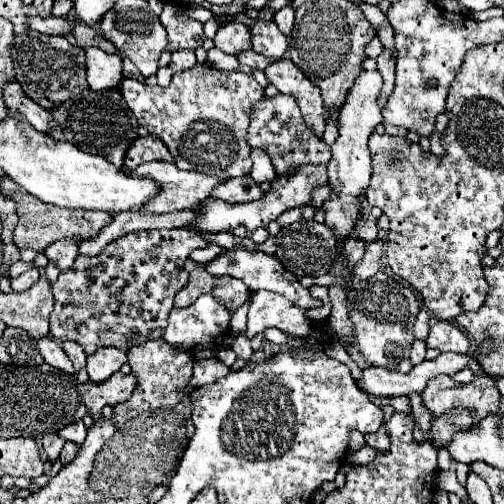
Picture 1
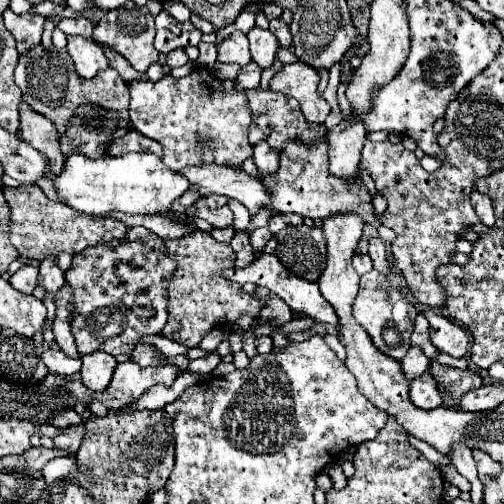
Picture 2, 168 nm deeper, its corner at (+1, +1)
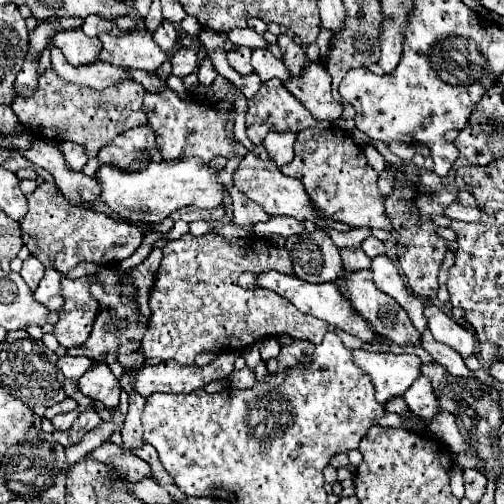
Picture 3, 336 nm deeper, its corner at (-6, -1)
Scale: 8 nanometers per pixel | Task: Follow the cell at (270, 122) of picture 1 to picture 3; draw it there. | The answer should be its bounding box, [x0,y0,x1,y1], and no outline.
[247,78,331,144]

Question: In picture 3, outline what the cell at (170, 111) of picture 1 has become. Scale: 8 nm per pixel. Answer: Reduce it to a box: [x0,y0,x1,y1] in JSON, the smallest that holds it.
[145,88,233,162]

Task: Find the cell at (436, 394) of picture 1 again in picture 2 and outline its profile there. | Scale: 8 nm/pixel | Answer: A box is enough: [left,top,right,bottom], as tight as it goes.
[410,372,442,410]

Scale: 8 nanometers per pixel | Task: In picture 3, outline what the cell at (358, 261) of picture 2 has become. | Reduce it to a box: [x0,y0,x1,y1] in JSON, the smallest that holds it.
[341,248,371,272]

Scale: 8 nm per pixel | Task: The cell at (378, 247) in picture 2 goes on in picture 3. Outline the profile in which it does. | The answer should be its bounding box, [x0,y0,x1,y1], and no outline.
[371,256,427,334]

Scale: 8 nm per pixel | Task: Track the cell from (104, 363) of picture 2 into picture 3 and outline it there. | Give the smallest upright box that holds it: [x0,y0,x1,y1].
[79,362,119,410]

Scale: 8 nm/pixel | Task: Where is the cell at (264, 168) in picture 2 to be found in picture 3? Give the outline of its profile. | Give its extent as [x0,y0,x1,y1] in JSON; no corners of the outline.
[263,132,297,166]

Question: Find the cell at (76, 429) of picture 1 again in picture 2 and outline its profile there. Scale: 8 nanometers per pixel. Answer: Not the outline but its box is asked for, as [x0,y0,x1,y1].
[52,410,82,430]

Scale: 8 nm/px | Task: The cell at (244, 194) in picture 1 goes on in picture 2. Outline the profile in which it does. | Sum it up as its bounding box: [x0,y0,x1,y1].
[194,194,228,208]

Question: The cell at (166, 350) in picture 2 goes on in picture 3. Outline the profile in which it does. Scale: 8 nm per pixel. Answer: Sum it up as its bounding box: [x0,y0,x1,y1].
[117,352,146,368]

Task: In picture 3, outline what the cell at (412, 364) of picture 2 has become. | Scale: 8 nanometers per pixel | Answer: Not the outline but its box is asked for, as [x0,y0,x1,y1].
[353,350,419,404]

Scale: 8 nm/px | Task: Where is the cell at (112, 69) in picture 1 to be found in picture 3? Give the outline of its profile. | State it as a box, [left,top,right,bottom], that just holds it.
[51,30,99,66]

